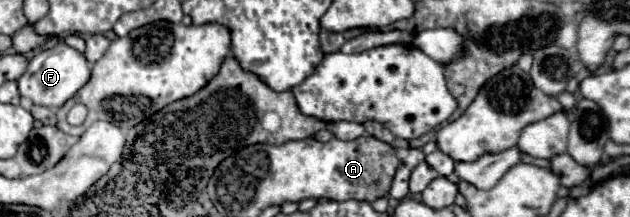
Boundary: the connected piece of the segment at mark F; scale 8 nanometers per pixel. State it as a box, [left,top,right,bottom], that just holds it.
[18,42,90,108]

